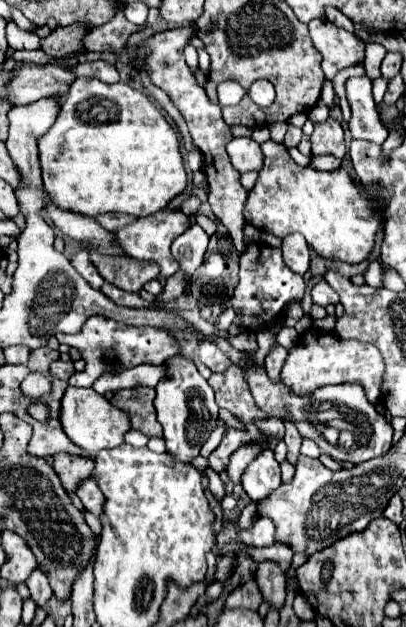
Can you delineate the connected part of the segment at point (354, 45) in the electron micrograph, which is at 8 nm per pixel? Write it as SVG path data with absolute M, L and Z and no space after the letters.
M329 20L309 22L309 34L313 46L321 52L321 66L326 79L332 80L337 72L361 62L365 56L365 42L357 40L343 28L337 28Z

